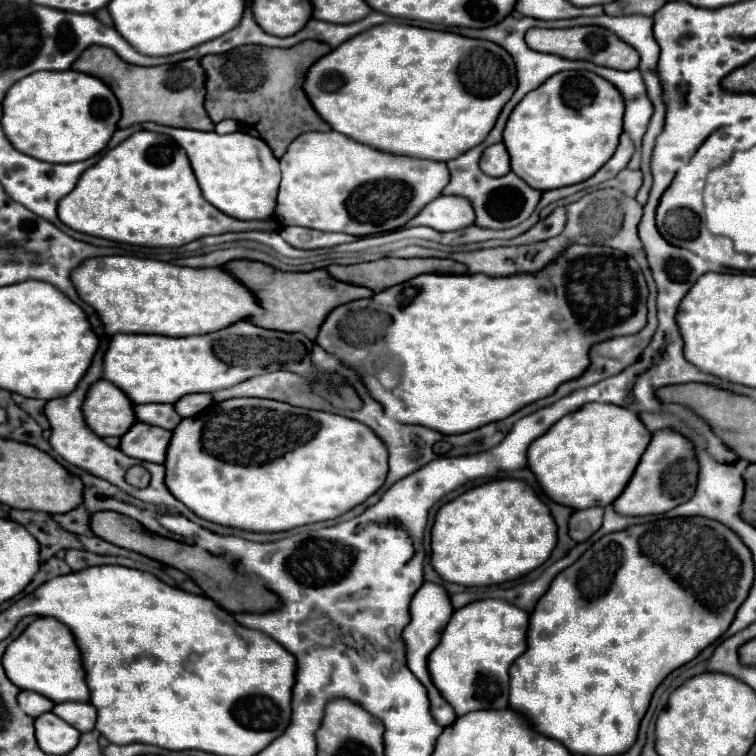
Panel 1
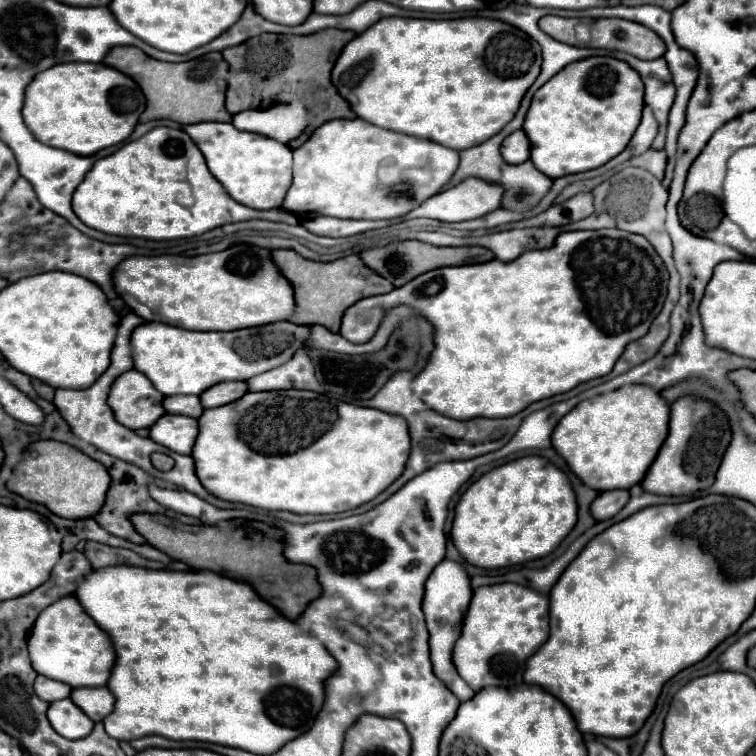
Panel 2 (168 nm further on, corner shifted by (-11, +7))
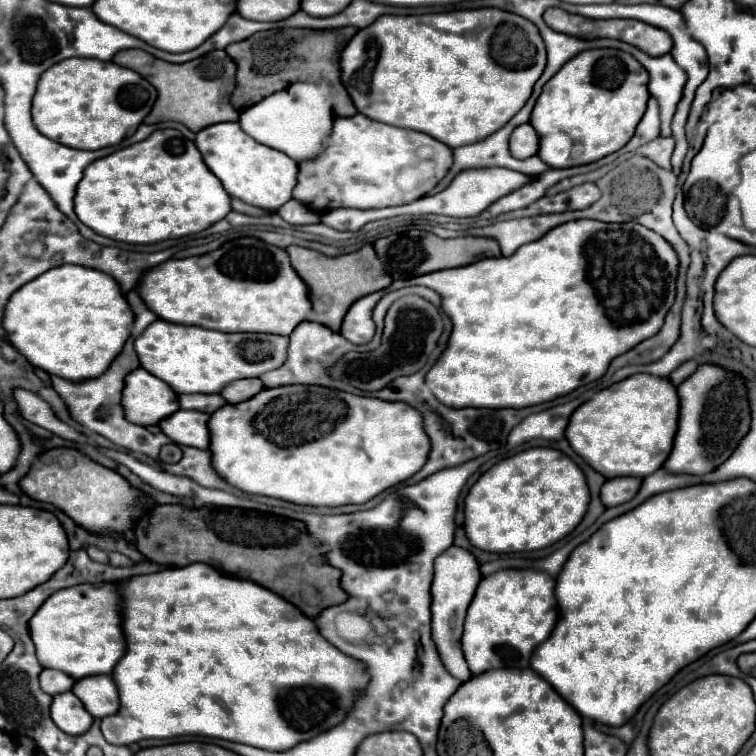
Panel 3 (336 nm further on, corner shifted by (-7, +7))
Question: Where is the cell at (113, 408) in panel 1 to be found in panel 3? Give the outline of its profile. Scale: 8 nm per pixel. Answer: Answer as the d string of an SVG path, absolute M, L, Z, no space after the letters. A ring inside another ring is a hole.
M142 367L128 373L122 405L128 421L144 427L158 425L158 421L180 409L178 395L162 379Z

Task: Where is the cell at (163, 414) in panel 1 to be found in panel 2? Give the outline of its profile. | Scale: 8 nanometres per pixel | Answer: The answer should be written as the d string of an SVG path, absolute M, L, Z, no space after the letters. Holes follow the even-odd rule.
M176 395L176 397L164 397L162 407L166 413L172 415L186 415L198 419L200 413L204 411L198 397L188 397L188 395Z

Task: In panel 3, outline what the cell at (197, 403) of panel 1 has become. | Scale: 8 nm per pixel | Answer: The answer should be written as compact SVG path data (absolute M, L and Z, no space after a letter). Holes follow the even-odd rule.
M240 379L240 381L234 381L232 385L224 387L224 391L220 395L224 395L228 403L242 403L242 401L248 401L250 397L254 397L256 393L260 393L262 389L266 389L266 387L260 379Z

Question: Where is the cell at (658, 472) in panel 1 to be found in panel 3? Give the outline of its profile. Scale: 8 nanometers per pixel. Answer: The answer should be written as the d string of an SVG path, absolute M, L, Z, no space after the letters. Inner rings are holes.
M704 363L686 381L682 381L682 385L678 387L678 395L680 423L672 453L664 467L672 473L710 473L734 453L736 445L750 431L752 417L746 381L734 371L726 371L718 365Z

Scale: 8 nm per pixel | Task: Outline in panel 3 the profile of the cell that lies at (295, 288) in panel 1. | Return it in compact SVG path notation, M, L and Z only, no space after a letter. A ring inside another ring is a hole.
M290 245L288 253L290 253L292 267L296 271L300 271L300 277L310 287L314 311L308 315L308 321L322 323L322 325L330 327L332 331L340 331L342 319L354 301L358 301L360 297L370 295L374 291L386 289L392 283L392 277L382 269L382 263L376 257L376 251L372 245L364 245L356 253L338 255L338 257L328 257L320 251L298 247L298 245Z

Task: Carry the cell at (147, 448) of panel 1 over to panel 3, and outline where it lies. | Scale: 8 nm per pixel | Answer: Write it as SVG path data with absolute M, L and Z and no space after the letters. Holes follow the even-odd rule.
M176 411L174 415L160 421L160 429L178 445L190 445L198 449L208 449L210 431L208 431L210 415L204 411Z

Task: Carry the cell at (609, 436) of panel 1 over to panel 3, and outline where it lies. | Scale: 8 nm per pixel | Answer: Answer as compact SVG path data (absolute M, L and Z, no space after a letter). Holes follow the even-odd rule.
M636 373L632 377L626 377L624 381L610 385L608 389L598 391L590 401L580 405L570 417L566 439L586 463L590 463L598 473L602 473L608 479L620 475L646 477L658 471L668 459L674 435L678 431L678 417L680 417L680 399L672 381L668 377Z

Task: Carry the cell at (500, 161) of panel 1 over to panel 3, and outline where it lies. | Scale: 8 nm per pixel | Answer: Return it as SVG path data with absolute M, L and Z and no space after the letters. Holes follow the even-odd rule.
M524 123L514 129L510 137L510 153L516 159L528 159L538 153L538 133L530 123Z

